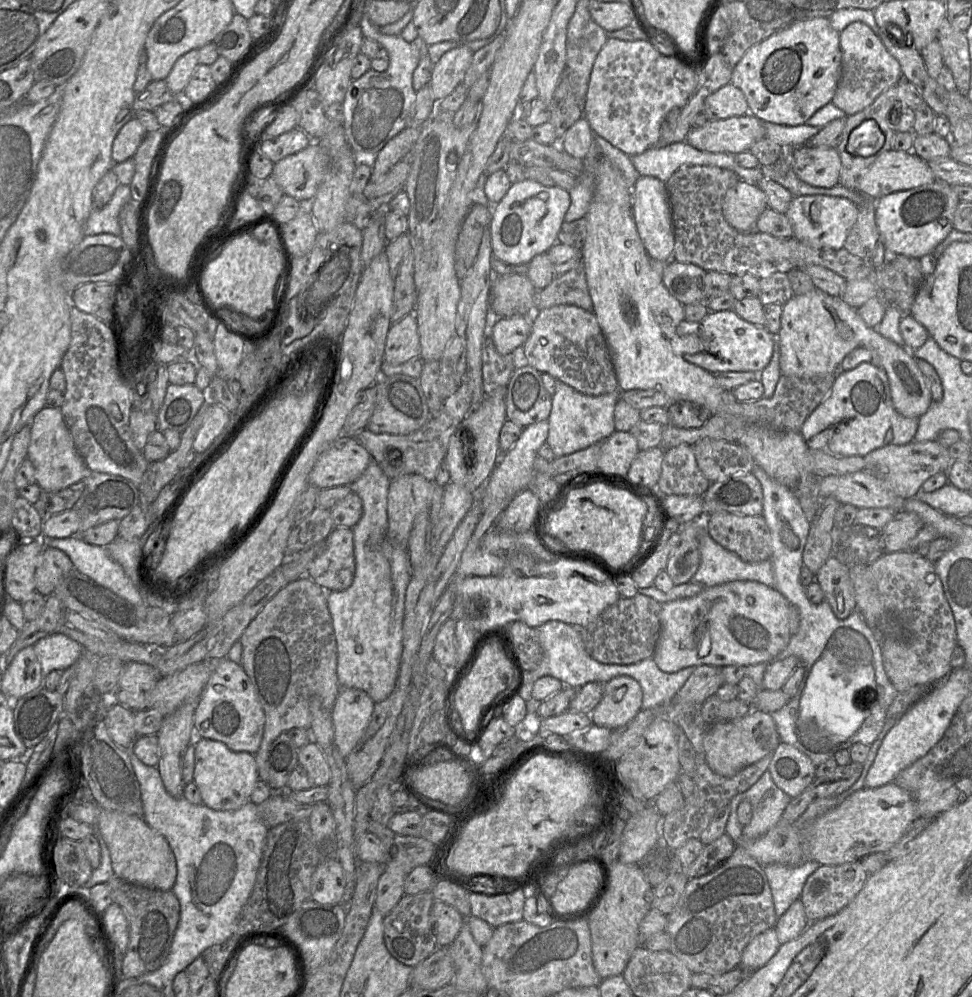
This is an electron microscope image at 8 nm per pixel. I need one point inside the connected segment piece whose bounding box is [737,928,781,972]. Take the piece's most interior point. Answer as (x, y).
(762, 947)

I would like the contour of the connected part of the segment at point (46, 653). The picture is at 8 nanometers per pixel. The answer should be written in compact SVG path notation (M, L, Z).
M54 633L38 640L33 649L41 666L41 687L52 670L63 672L83 653L83 647L68 636Z

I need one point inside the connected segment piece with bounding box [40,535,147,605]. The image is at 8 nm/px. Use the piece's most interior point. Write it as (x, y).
(93, 561)

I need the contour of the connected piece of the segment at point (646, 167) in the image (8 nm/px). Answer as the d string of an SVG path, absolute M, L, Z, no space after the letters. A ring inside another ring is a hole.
M676 142L663 146L654 146L645 152L632 156L631 162L641 176L653 176L666 183L671 175L683 165L715 166L733 171L740 180L757 185L764 178L762 167L743 168L735 161L735 155L730 153L714 153L698 150L685 142Z

